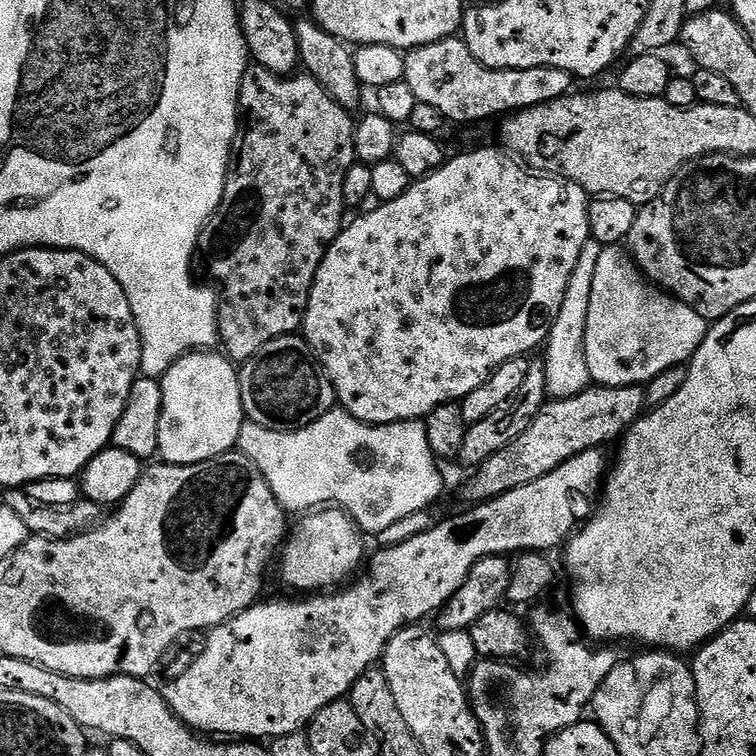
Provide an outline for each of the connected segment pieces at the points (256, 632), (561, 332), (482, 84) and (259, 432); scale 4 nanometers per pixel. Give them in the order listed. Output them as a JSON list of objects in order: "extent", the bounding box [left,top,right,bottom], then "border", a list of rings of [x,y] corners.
[{"extent":[163,448,610,742],"border":[[[598,448],[586,450],[558,466],[558,470],[550,470],[550,474],[542,474],[542,478],[534,482],[526,482],[526,486],[518,486],[492,500],[473,503],[473,508],[466,509],[461,516],[452,516],[441,524],[439,521],[427,532],[392,548],[381,547],[372,565],[371,560],[367,565],[368,573],[366,568],[349,586],[327,594],[292,598],[296,600],[265,599],[231,616],[225,624],[207,633],[208,641],[197,654],[196,661],[177,680],[163,685],[165,702],[189,728],[220,738],[251,738],[264,742],[307,729],[318,710],[351,693],[354,682],[383,657],[384,647],[396,632],[419,625],[431,612],[439,613],[448,599],[468,581],[470,570],[482,562],[482,558],[526,552],[548,554],[551,548],[559,549],[594,511],[610,468],[609,461],[604,461],[604,454]]]},{"extent":[542,238,601,398],"border":[[[591,238],[588,240],[578,260],[578,266],[574,268],[562,310],[558,312],[554,326],[548,331],[546,341],[548,361],[543,361],[542,367],[547,375],[549,397],[570,398],[577,396],[593,383],[590,370],[586,366],[584,339],[586,338],[586,320],[590,314],[591,291],[594,290],[594,276],[595,271],[598,270],[601,247],[598,241]]]},{"extent":[404,35,574,124],"border":[[[459,35],[448,36],[433,44],[413,48],[404,58],[404,81],[414,90],[417,101],[434,106],[445,121],[456,124],[472,124],[475,120],[488,120],[491,116],[503,117],[515,114],[525,108],[536,108],[552,100],[562,100],[573,91],[574,77],[566,70],[557,68],[487,68],[474,54],[470,54],[468,43]]]},{"extent":[238,410,444,534],"border":[[[333,410],[327,412],[322,418],[318,418],[318,422],[290,432],[279,432],[261,424],[246,422],[240,431],[238,448],[239,451],[243,452],[245,456],[250,457],[260,467],[268,485],[276,496],[276,500],[283,505],[287,513],[307,514],[313,510],[323,509],[325,506],[335,506],[347,512],[352,517],[352,521],[365,534],[371,534],[371,532],[372,534],[378,534],[382,530],[387,530],[390,526],[394,526],[394,522],[400,521],[401,518],[410,518],[410,514],[429,511],[433,507],[431,504],[444,492],[444,476],[440,473],[441,461],[432,453],[427,423],[419,420],[403,420],[397,424],[367,424],[352,416],[349,412]]]}]

